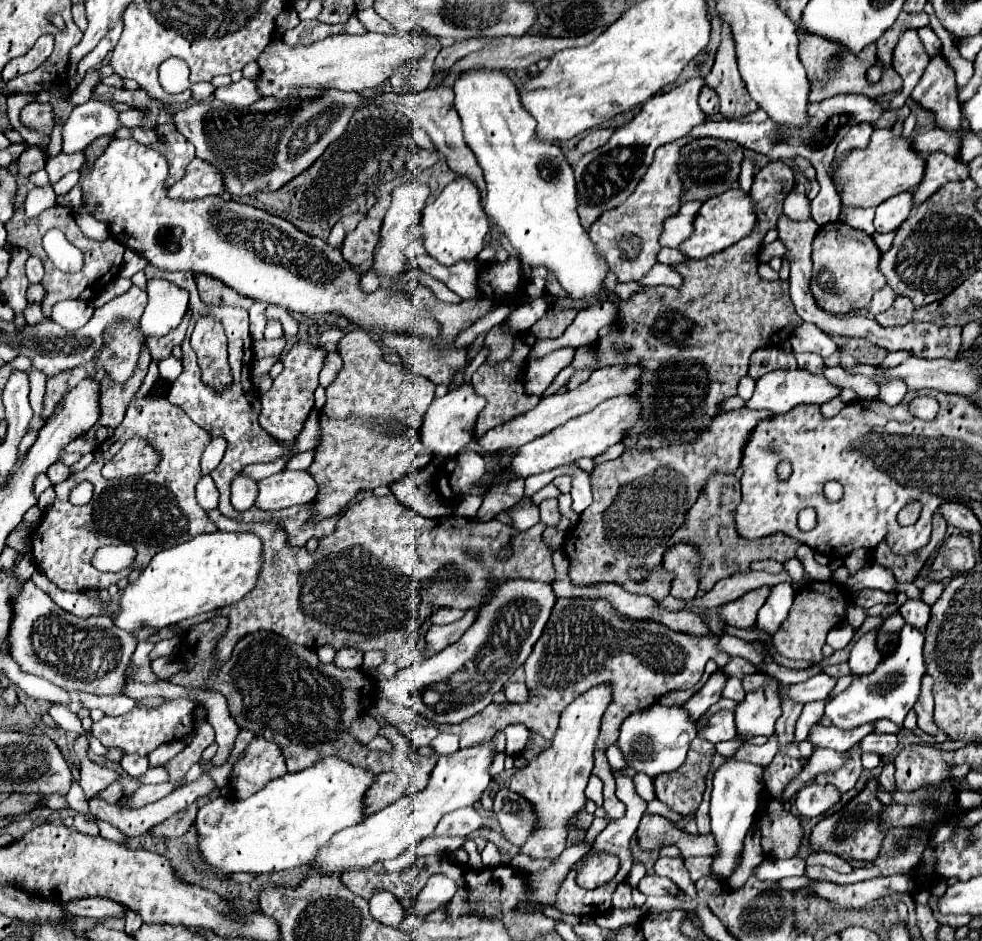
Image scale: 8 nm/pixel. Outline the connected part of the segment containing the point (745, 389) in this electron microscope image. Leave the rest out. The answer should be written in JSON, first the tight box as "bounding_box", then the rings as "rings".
{"bounding_box":[738,375,756,401],"rings":[[[744,375],[742,379],[740,379],[740,383],[738,383],[738,395],[746,401],[746,399],[750,399],[750,395],[752,395],[752,391],[754,391],[754,385],[756,385],[756,381],[750,377],[750,375]]]}

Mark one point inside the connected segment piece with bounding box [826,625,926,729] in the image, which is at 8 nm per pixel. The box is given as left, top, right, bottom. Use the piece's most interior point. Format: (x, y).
(889, 692)

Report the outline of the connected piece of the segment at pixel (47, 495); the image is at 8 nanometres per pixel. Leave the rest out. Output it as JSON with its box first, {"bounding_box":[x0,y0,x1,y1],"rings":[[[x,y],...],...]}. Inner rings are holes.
{"bounding_box":[38,487,56,513],"rings":[[[48,487],[48,489],[40,495],[40,499],[38,499],[38,509],[40,509],[42,513],[46,513],[46,511],[52,507],[54,499],[56,499],[56,493],[54,493],[52,487]]]}

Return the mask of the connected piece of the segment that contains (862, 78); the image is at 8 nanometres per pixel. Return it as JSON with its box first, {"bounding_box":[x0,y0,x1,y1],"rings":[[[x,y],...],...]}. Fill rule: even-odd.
{"bounding_box":[800,33,902,103],"rings":[[[800,33],[800,61],[806,67],[808,79],[812,83],[810,103],[824,101],[824,99],[838,95],[838,93],[862,93],[862,95],[868,95],[870,99],[878,99],[886,93],[898,91],[902,85],[900,77],[892,69],[884,71],[880,83],[868,83],[866,69],[876,61],[876,47],[874,45],[868,45],[864,51],[860,51],[860,55],[852,55],[846,51],[846,47],[840,47],[828,39],[820,39],[814,35]],[[894,85],[898,85],[898,89]]]}

